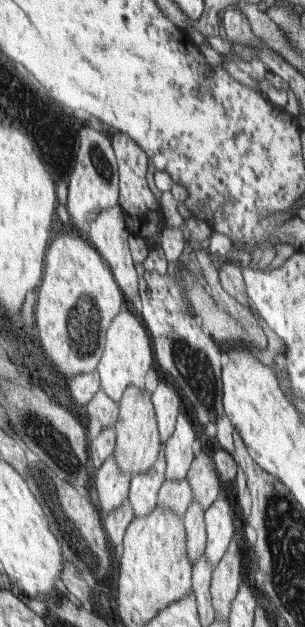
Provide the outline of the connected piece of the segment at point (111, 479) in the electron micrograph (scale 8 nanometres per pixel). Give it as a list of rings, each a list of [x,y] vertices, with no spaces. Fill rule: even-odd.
[[[113,454],[103,462],[101,467],[97,468],[93,483],[97,489],[99,503],[101,503],[102,510],[99,512],[102,517],[117,509],[128,499],[132,475],[131,473],[123,473],[119,469]]]

